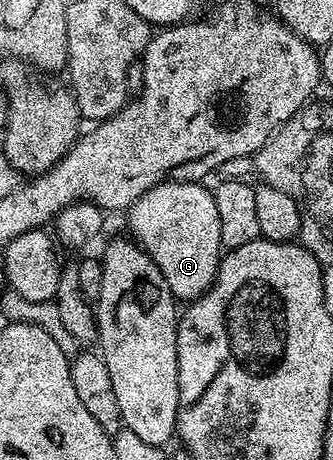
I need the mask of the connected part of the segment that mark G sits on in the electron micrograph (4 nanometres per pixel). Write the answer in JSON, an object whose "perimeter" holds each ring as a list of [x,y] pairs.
{"perimeter":[[[163,181],[161,185],[155,185],[150,191],[146,191],[141,195],[136,202],[132,205],[130,212],[127,214],[128,225],[132,228],[131,236],[134,238],[137,245],[140,246],[144,252],[150,255],[150,259],[158,267],[158,271],[162,271],[162,275],[166,279],[166,283],[170,287],[170,291],[180,303],[191,303],[199,300],[201,296],[207,291],[208,288],[214,283],[216,272],[220,266],[220,259],[222,256],[222,246],[220,240],[222,239],[222,227],[218,227],[218,207],[216,206],[216,198],[213,190],[203,189],[203,184],[195,181]]]}

